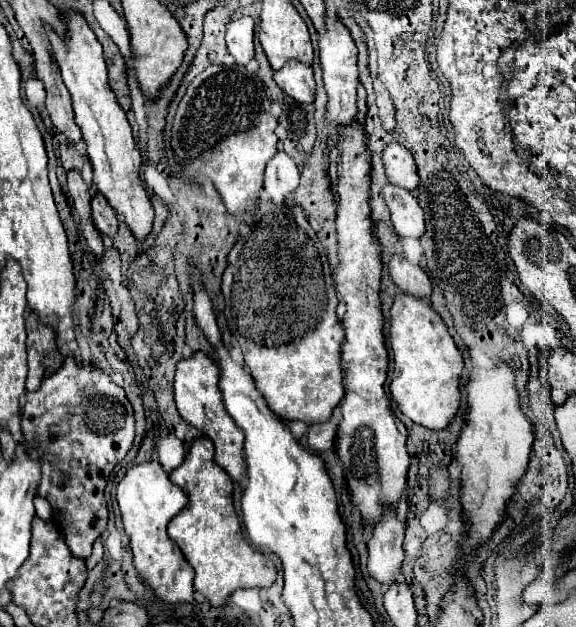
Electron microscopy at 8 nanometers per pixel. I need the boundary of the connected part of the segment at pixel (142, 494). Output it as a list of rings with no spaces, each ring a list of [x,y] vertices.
[[[144,462],[132,466],[120,480],[116,490],[118,506],[124,520],[124,530],[130,536],[130,548],[134,554],[134,568],[146,580],[158,598],[164,602],[194,602],[194,570],[184,560],[180,548],[168,538],[168,522],[184,510],[188,494],[170,482],[160,462]]]

